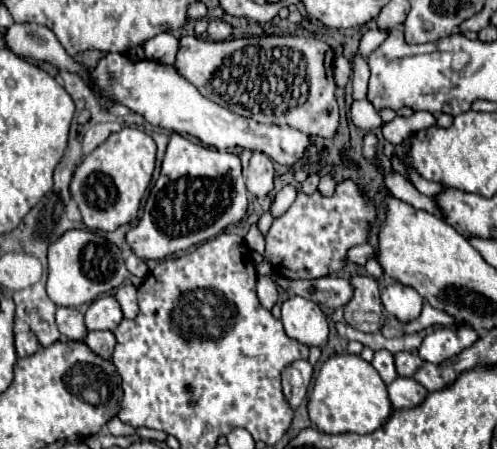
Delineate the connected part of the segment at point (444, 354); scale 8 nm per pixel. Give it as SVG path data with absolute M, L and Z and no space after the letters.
M453 325L453 327L435 329L423 339L419 347L419 355L423 361L437 365L447 361L453 355L459 355L465 347L471 347L477 339L479 339L479 333L469 325Z

